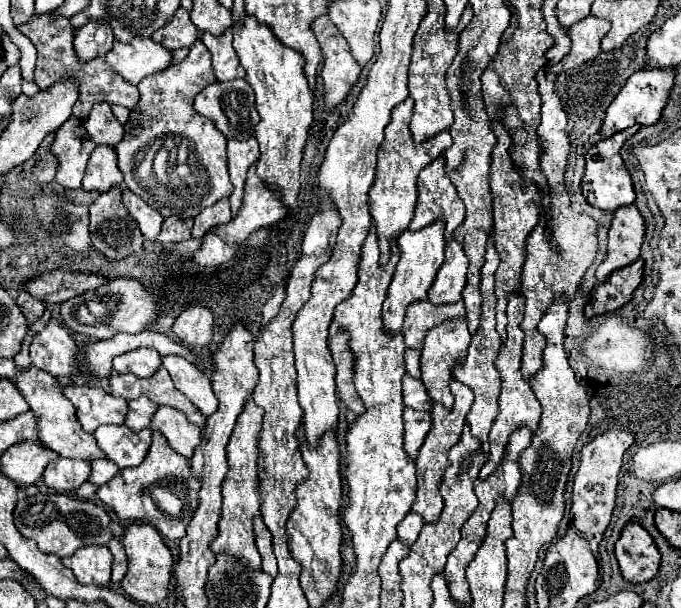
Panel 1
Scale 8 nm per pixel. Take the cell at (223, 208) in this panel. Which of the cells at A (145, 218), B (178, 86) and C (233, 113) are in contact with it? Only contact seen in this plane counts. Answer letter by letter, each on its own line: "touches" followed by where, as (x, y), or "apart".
A: apart
B: touches (209, 205)
C: apart

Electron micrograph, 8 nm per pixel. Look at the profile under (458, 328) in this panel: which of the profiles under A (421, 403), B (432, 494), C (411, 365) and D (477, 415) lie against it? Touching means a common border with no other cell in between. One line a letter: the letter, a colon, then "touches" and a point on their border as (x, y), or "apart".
A: touches (427, 390)
B: touches (451, 394)
C: touches (420, 364)
D: touches (463, 357)

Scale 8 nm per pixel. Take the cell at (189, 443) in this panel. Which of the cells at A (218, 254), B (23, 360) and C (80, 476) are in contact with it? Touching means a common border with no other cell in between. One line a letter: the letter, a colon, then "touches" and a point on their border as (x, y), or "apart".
A: apart
B: apart
C: apart

